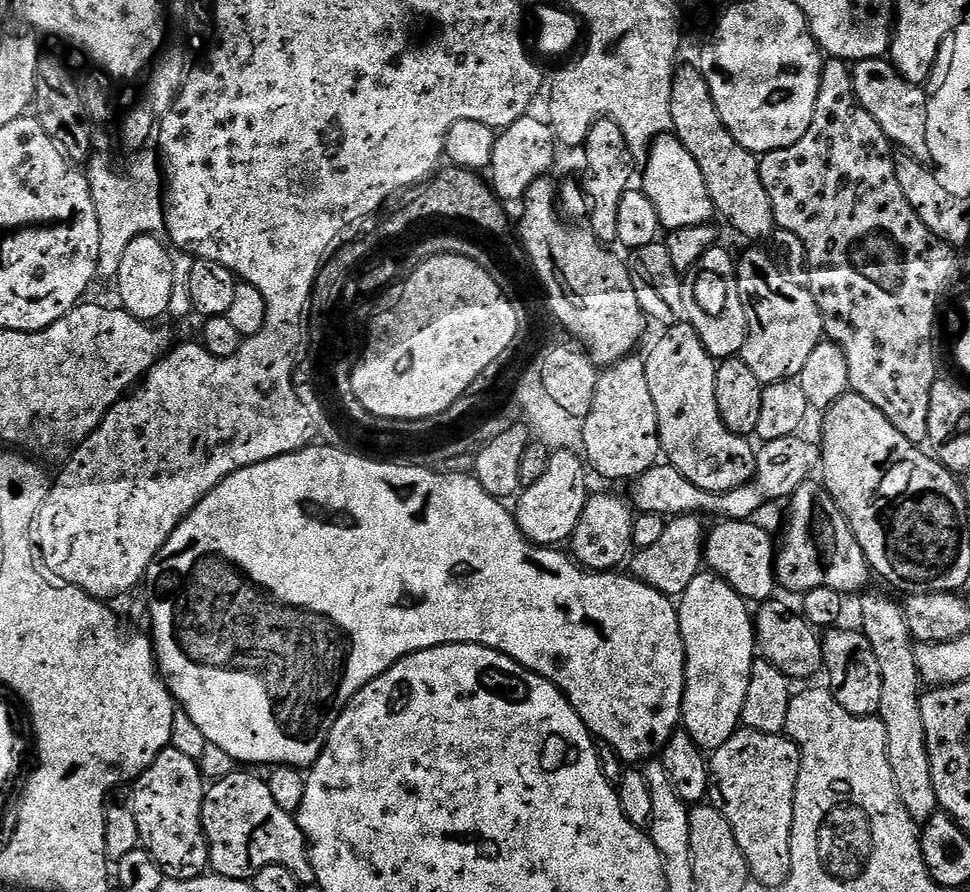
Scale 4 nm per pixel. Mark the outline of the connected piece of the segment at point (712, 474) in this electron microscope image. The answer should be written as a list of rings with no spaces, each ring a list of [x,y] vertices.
[[[687,322],[669,327],[663,334],[644,360],[650,398],[654,398],[658,414],[663,459],[707,492],[725,492],[749,484],[756,474],[757,449],[752,448],[751,439],[731,432],[718,414],[714,394],[717,361]]]

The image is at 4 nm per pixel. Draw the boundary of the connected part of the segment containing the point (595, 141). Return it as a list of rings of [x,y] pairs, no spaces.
[[[607,118],[596,121],[582,149],[586,156],[582,187],[585,194],[588,195],[589,206],[586,224],[590,231],[599,238],[601,244],[612,246],[618,240],[618,206],[621,205],[622,196],[633,183],[632,152],[628,149],[628,143],[620,127]]]

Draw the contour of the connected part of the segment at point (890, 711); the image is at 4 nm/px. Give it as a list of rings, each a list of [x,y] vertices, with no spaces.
[[[868,596],[860,604],[860,620],[864,637],[874,646],[874,655],[882,670],[882,702],[878,719],[886,726],[886,758],[890,758],[890,771],[894,774],[894,786],[898,786],[898,798],[906,806],[906,814],[923,826],[938,811],[934,794],[934,778],[930,774],[930,754],[926,742],[926,726],[922,726],[920,697],[922,681],[916,661],[916,644],[906,626],[904,609],[888,596]]]

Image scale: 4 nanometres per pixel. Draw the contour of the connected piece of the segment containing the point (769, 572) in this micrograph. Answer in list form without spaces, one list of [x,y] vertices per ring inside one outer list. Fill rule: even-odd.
[[[724,520],[707,533],[704,541],[704,559],[707,571],[721,576],[745,601],[768,602],[778,592],[776,578],[776,550],[774,536],[759,528],[752,520]]]

